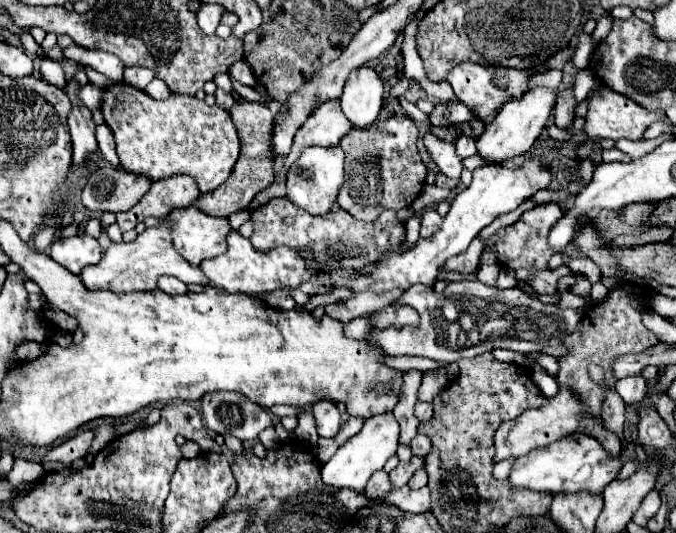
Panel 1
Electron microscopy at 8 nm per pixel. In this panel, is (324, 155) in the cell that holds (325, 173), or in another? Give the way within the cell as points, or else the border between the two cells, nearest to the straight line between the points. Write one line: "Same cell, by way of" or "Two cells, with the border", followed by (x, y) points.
Same cell, by way of (327, 164)

